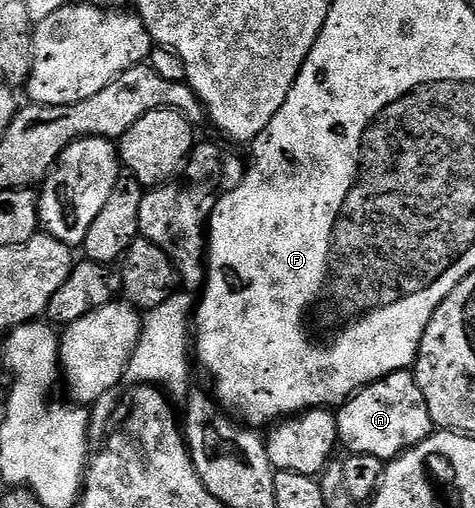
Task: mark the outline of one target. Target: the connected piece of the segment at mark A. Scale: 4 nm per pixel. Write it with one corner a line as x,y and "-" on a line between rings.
405,370
395,372
386,378
367,384
354,396
349,396
336,412
340,444
348,447
351,454
374,454
374,458
382,458
385,462
395,460
403,452
409,452
428,436
432,435
434,425
430,418
430,410
426,406
426,398
422,398
422,390
418,386
415,375

